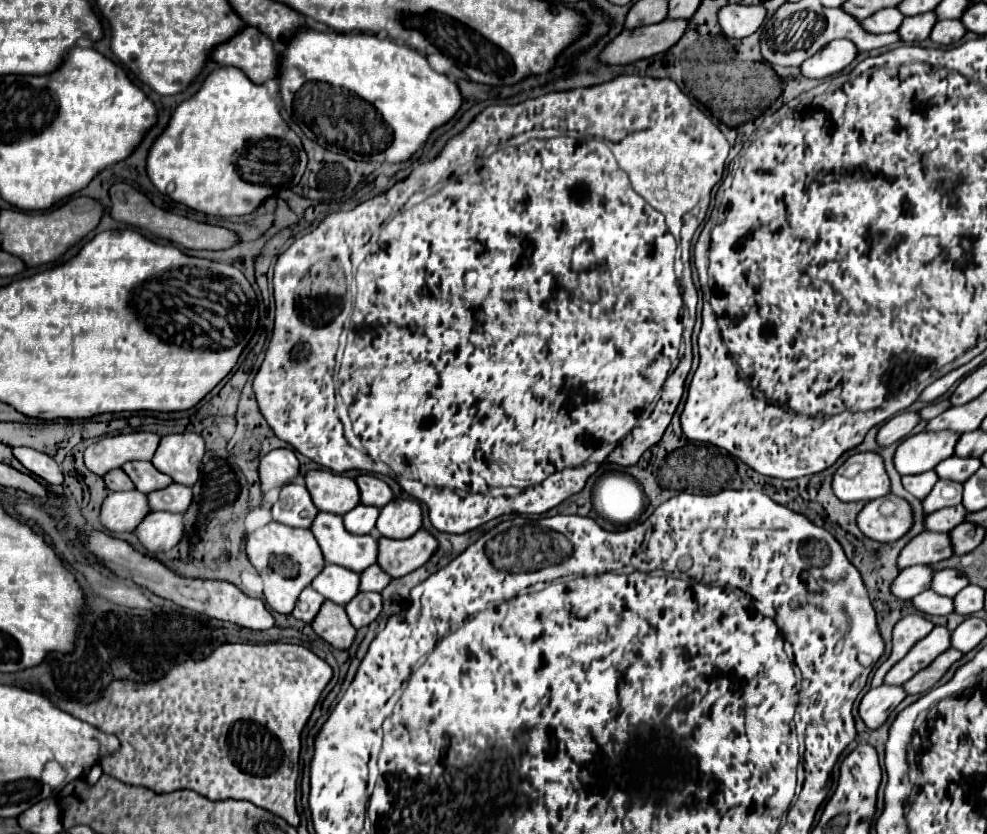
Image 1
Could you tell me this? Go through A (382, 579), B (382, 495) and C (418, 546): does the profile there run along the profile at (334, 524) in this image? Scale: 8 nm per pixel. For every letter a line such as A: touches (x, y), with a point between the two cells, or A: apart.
A: touches (368, 567)
B: apart
C: touches (377, 549)

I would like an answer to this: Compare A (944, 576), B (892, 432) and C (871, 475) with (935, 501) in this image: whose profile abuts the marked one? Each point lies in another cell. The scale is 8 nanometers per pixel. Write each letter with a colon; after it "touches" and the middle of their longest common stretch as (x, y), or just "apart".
A: apart
B: apart
C: apart

